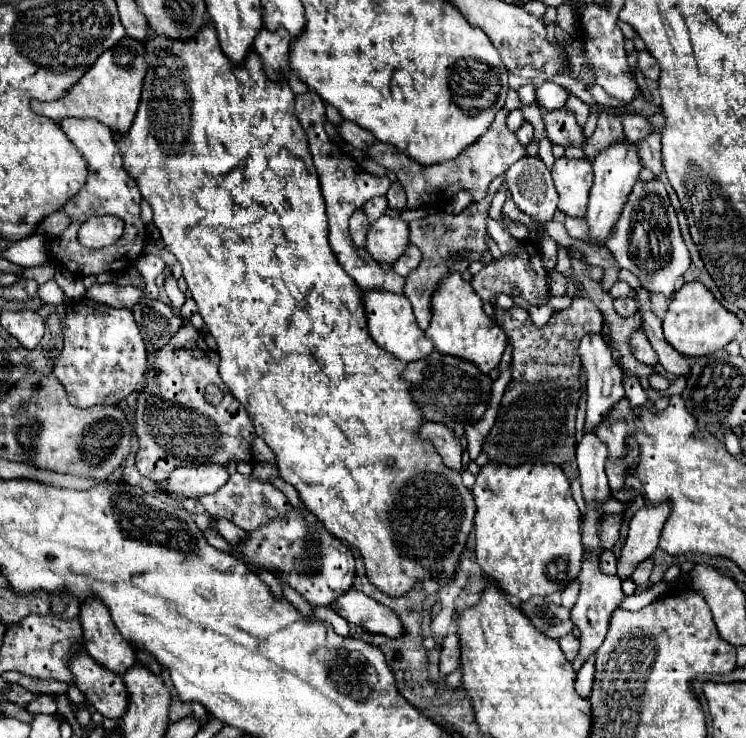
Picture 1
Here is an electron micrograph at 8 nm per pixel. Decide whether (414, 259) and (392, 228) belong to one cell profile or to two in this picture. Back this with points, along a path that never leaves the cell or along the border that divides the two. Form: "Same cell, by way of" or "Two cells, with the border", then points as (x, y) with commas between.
Two cells, with the border (392, 265), (396, 263), (398, 259), (400, 259), (400, 257), (406, 252), (406, 249), (409, 247), (410, 244)

